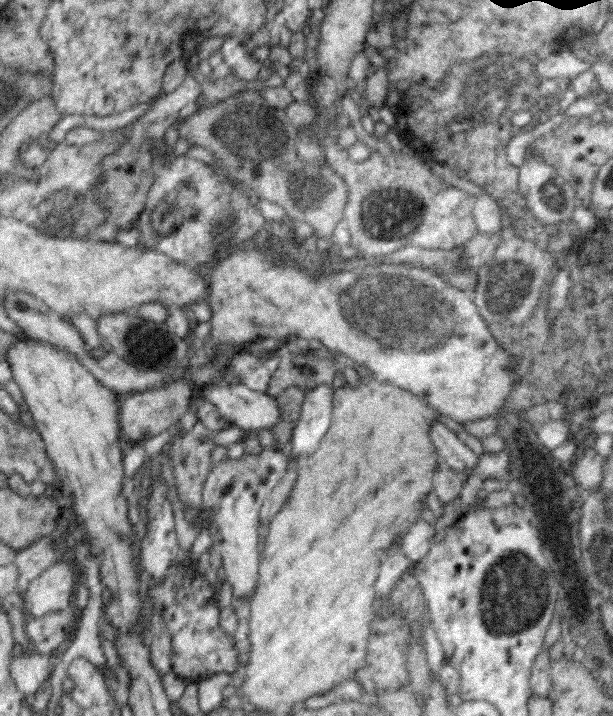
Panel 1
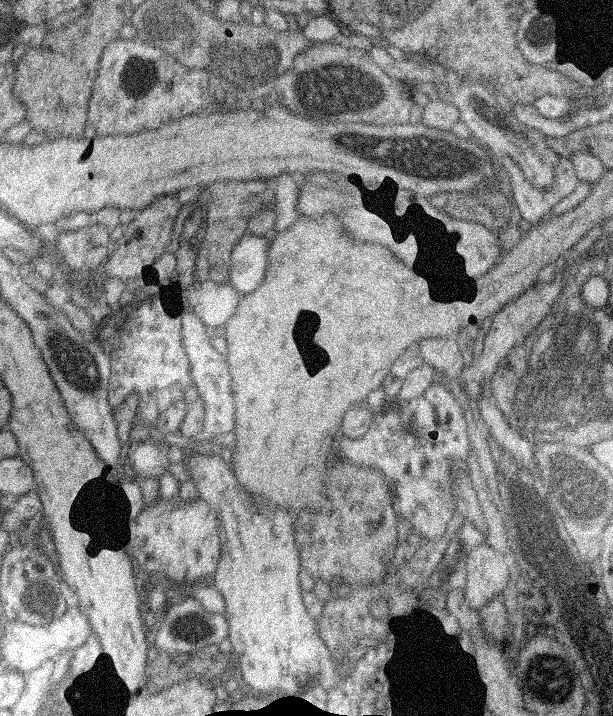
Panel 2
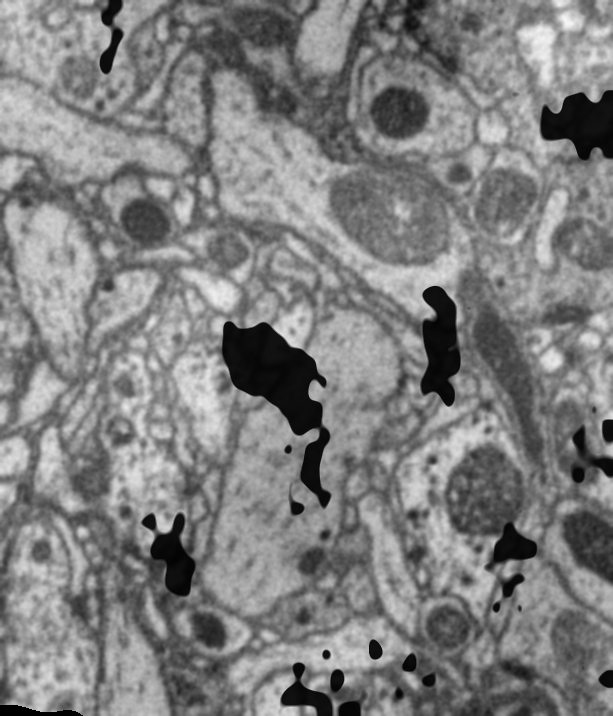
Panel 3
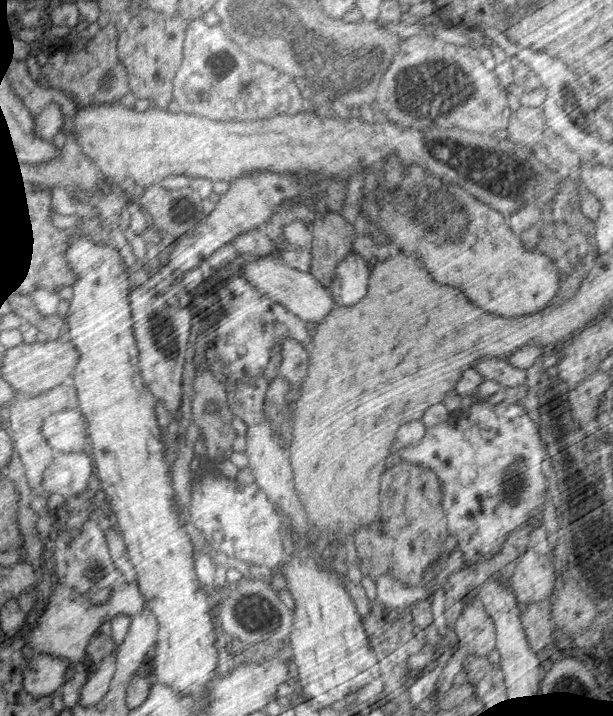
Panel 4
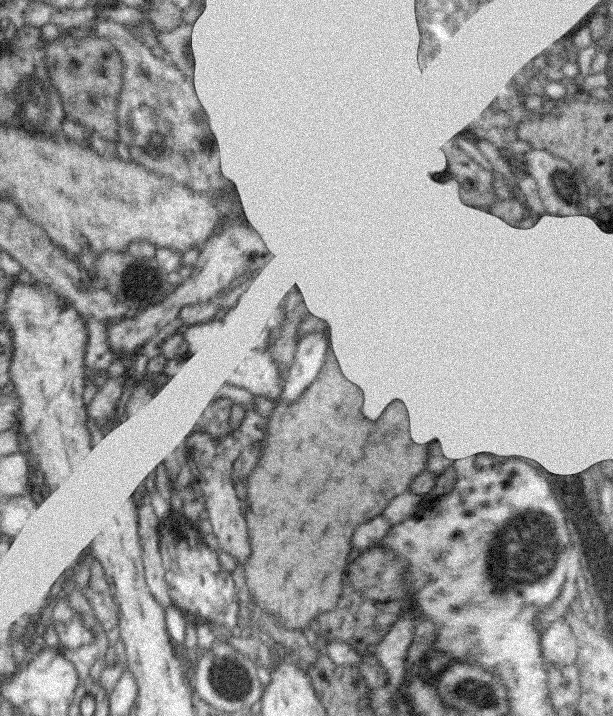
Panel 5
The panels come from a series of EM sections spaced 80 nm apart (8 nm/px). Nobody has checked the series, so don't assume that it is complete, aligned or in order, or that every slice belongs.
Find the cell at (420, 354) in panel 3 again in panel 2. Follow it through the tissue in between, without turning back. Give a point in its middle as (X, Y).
(445, 353)

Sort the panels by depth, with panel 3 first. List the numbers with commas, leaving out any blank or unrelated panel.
3, 1, 5, 4, 2

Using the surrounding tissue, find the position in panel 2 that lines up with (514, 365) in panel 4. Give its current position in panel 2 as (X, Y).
(446, 339)

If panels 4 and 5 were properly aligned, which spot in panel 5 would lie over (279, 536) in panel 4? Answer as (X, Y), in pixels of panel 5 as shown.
(246, 602)

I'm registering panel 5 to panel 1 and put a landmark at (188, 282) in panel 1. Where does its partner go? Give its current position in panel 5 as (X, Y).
(183, 217)

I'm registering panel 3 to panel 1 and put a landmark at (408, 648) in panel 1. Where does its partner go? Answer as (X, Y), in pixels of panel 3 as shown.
(379, 542)

